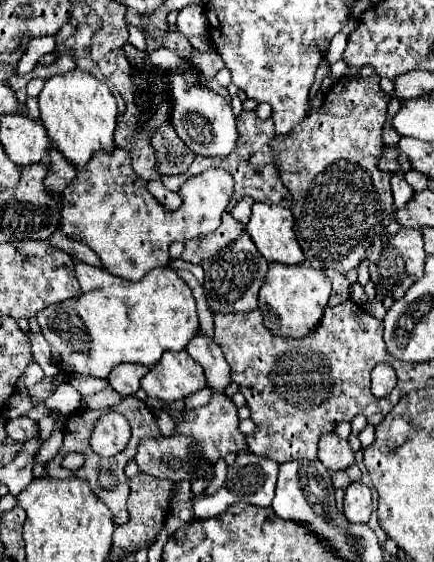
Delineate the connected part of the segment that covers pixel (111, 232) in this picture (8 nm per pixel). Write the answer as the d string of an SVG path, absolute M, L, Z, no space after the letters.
M115 149L113 155L107 155L105 151L101 151L101 153L95 153L95 157L83 169L79 169L79 177L73 183L69 183L69 187L65 189L59 231L71 237L73 241L79 241L91 247L99 255L103 267L111 271L111 275L117 275L129 281L139 281L151 269L165 267L169 263L169 245L173 241L187 241L197 235L207 235L221 225L221 215L233 195L233 177L223 169L209 169L197 177L191 177L179 189L179 195L183 199L181 209L169 213L161 203L157 203L149 195L147 181L135 175L135 171L131 169L131 155L125 149Z

